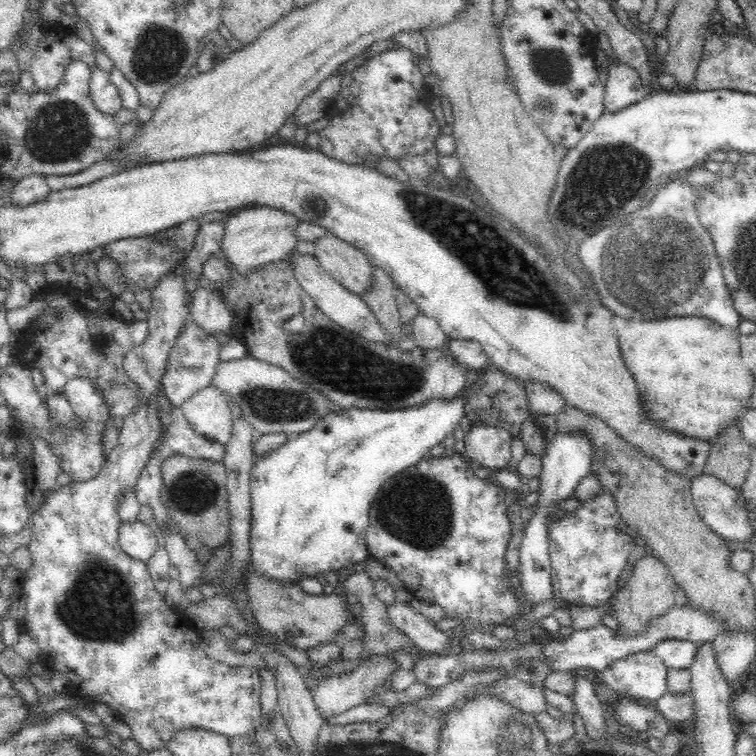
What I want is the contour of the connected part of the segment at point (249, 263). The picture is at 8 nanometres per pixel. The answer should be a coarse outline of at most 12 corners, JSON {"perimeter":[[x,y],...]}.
{"perimeter":[[245,206],[228,218],[217,254],[241,274],[284,260],[296,215]]}

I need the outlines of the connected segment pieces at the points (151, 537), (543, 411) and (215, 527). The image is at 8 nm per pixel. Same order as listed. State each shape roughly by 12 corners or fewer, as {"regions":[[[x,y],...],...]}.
{"regions":[[[121,523],[118,544],[124,554],[144,564],[159,548],[150,525]],[[524,382],[530,409],[558,418],[565,400],[550,386]],[[174,455],[161,498],[200,563],[229,541],[221,461]]]}

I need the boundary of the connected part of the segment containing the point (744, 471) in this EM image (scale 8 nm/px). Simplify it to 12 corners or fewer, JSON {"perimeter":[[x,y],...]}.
{"perimeter":[[739,424],[722,430],[704,473],[739,490],[754,446]]}

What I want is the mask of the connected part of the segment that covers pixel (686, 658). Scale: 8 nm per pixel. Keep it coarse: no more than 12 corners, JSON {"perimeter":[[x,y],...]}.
{"perimeter":[[667,638],[650,651],[669,669],[689,668],[695,643]]}

